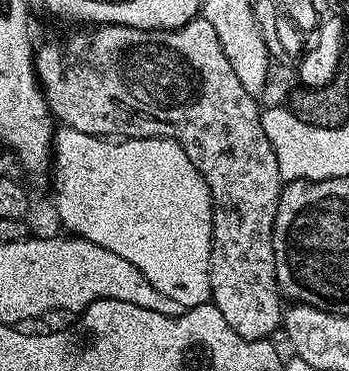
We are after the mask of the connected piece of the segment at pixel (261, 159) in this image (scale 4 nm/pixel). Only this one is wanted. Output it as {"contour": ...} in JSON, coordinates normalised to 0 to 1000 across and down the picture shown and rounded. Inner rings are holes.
{"contour":[[[573,43],[550,59],[533,59],[527,70],[510,70],[504,81],[407,81],[390,70],[298,70],[292,65],[269,75],[218,81],[226,81],[218,92],[203,92],[172,113],[135,113],[100,137],[100,197],[112,205],[112,226],[123,235],[123,256],[135,264],[135,286],[146,294],[155,326],[178,334],[189,348],[244,356],[309,377],[332,367],[344,375],[490,372],[524,402],[530,420],[542,420],[542,431],[553,431],[559,450],[582,466],[605,520],[605,814],[633,841],[633,852],[645,852],[645,873],[656,873],[656,884],[668,884],[679,906],[705,911],[713,922],[774,914],[777,898],[788,887],[794,892],[802,887],[817,844],[817,814],[805,801],[782,690],[782,615],[805,509],[794,420],[771,388],[771,367],[759,367],[748,286],[739,286],[736,264],[716,256],[699,229],[679,216],[679,202],[656,173],[656,154],[636,137],[619,78],[599,65],[599,54]]]}

